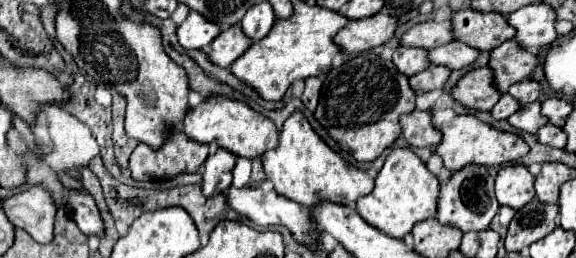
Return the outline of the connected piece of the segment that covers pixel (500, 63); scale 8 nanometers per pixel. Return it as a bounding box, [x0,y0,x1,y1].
[488,40,538,94]

